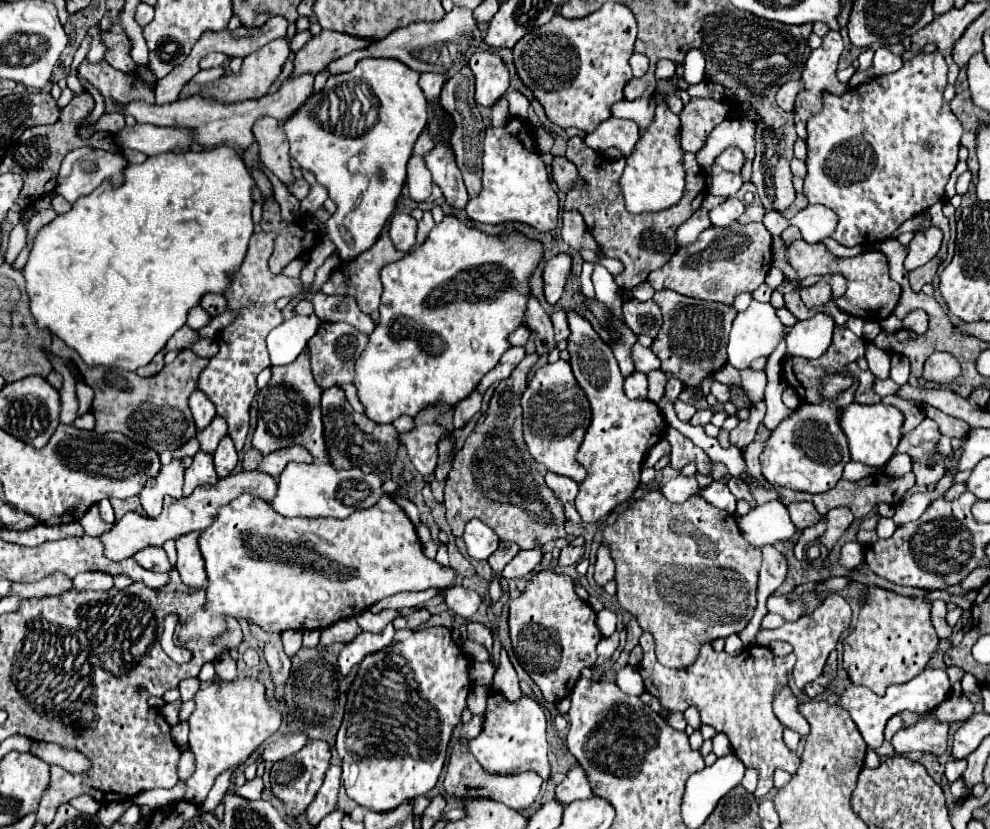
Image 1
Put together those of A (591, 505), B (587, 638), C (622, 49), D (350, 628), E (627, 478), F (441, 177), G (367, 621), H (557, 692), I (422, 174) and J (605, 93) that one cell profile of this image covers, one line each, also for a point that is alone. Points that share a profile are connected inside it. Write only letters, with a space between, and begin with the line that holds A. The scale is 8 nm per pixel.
A E
B H
C J
D
F
G
I

